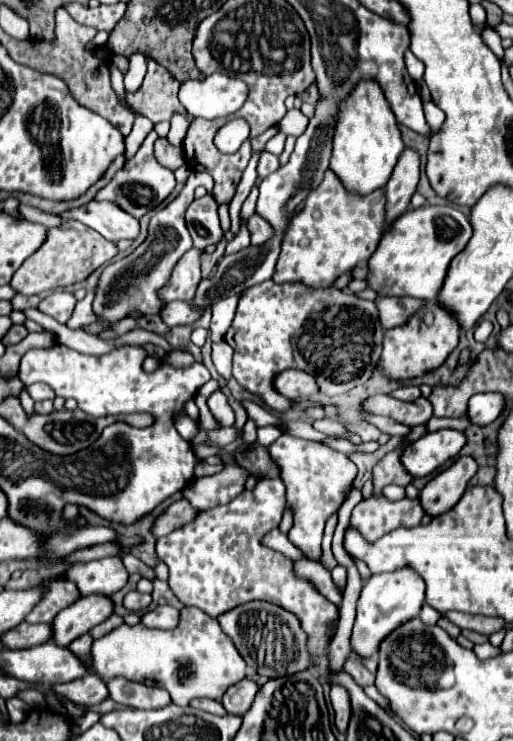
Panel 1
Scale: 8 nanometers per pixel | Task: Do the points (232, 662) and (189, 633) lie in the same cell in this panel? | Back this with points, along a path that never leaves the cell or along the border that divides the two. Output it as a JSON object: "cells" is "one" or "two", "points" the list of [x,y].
{"cells":"one","points":[[204,639]]}

